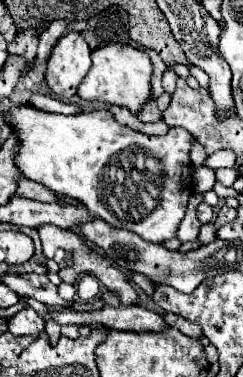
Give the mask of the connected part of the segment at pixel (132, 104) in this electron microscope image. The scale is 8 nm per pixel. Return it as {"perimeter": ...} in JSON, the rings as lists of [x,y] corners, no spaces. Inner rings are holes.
{"perimeter":[[[106,44],[104,48],[96,48],[96,52],[92,52],[92,68],[80,82],[78,96],[82,100],[100,100],[106,104],[126,106],[136,114],[150,98],[150,76],[152,62],[144,50],[130,44]]]}

